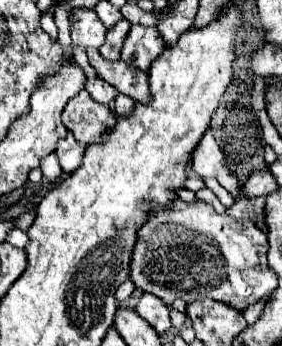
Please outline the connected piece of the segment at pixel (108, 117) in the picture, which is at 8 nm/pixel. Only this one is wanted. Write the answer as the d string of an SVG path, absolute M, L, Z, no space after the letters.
M80 91L74 99L70 99L62 111L62 123L82 145L98 143L106 127L116 123L116 115L108 105L102 105L90 99L88 91Z

